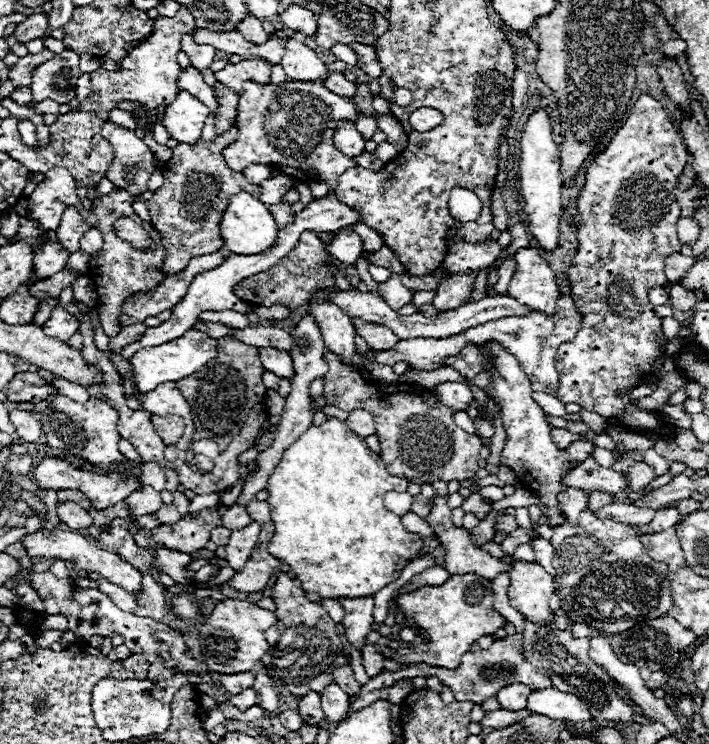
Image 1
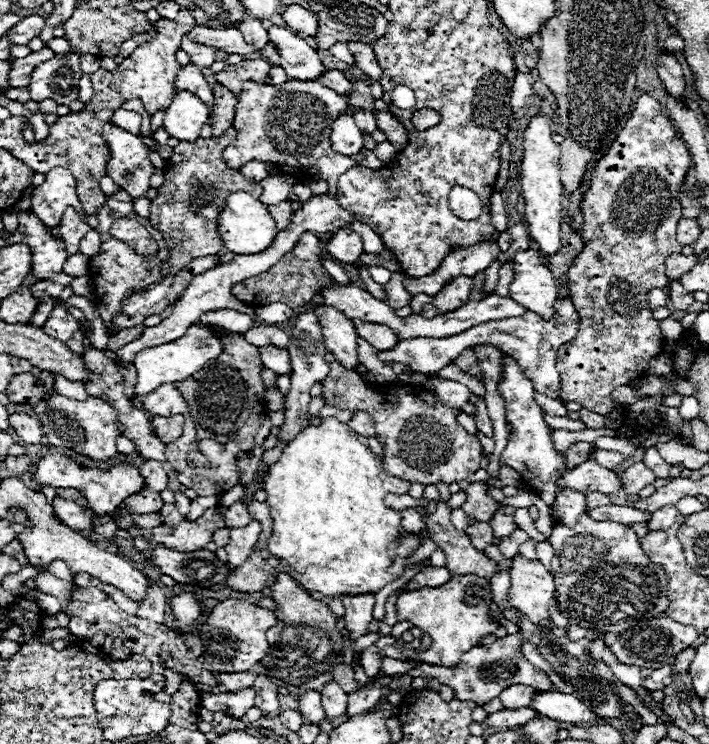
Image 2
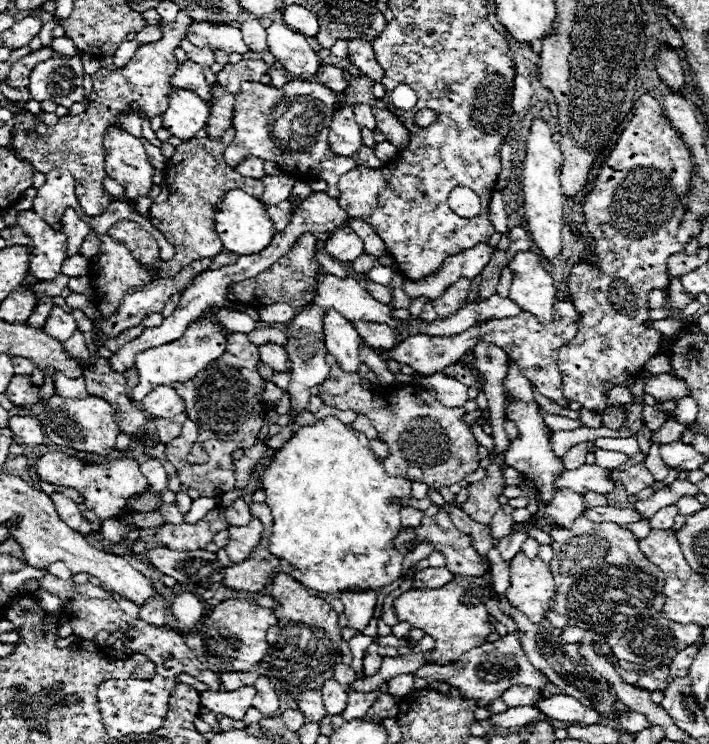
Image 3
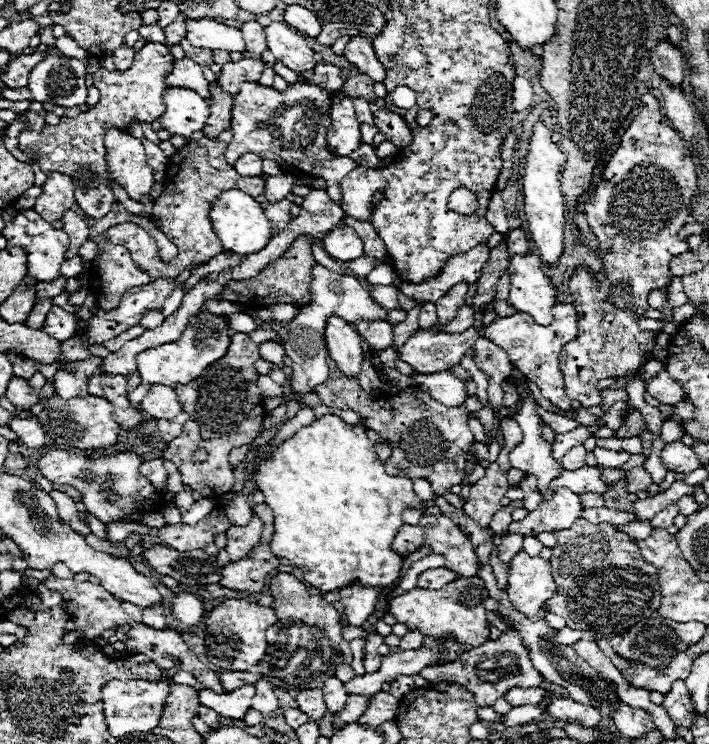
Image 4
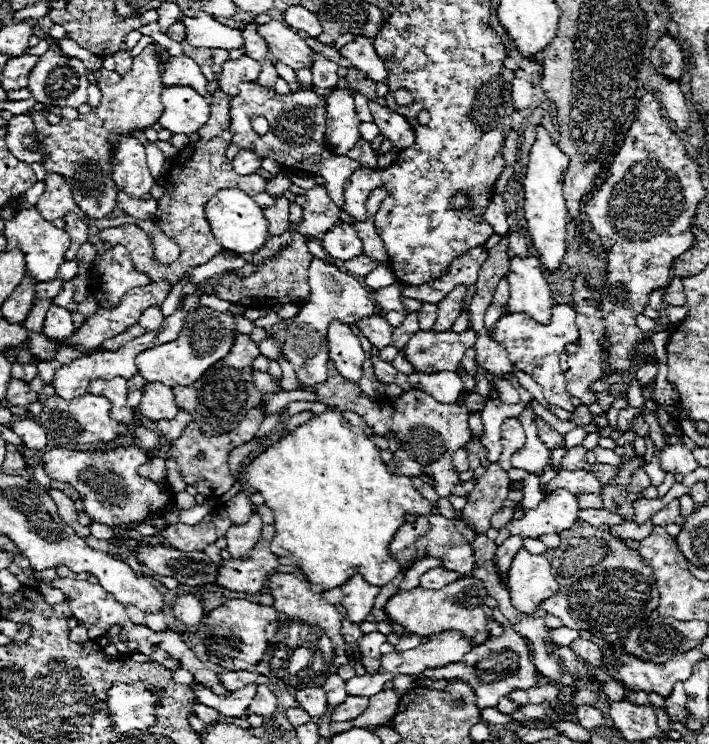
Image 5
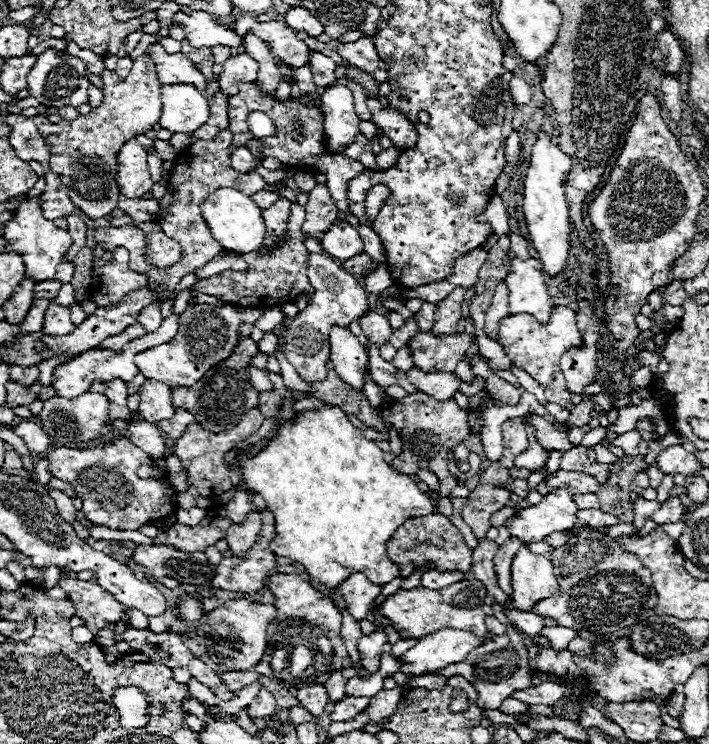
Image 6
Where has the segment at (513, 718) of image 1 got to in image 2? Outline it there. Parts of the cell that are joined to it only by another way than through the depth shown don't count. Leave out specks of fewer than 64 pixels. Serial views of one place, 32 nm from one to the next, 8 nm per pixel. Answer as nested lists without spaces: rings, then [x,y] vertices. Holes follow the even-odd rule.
[[[518,708],[518,710],[500,710],[490,714],[484,722],[492,728],[512,728],[512,726],[522,726],[526,724],[526,720],[538,716],[538,712],[534,712],[532,708]]]

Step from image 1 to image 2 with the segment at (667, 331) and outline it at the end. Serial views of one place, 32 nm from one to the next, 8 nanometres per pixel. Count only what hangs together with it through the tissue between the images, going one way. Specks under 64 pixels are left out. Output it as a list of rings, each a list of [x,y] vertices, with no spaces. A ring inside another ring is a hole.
[[[671,317],[665,318],[659,322],[660,330],[667,341],[680,340],[684,330],[681,322],[672,319]]]

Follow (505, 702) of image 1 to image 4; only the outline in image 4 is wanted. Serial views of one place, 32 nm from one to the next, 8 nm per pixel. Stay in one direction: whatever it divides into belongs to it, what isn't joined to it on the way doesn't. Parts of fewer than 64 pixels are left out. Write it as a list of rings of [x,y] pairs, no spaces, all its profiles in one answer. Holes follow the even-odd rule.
[[[512,688],[504,698],[514,706],[522,706],[522,704],[540,704],[552,696],[554,692],[546,692],[544,688]]]

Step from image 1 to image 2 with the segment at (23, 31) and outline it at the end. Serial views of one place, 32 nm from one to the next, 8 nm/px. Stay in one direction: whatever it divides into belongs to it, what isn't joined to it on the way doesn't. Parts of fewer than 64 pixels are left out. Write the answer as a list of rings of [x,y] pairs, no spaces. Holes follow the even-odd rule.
[[[32,14],[24,20],[20,20],[18,24],[14,24],[6,34],[4,38],[12,44],[20,44],[20,46],[26,46],[32,38],[36,38],[44,28],[44,18],[40,18],[38,14]]]

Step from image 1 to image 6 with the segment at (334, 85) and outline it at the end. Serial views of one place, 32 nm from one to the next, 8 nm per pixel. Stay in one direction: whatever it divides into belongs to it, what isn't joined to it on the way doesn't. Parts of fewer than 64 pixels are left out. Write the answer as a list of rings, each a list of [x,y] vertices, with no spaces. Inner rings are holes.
[[[310,50],[310,68],[312,68],[314,84],[316,84],[318,88],[324,88],[324,86],[336,82],[336,78],[334,78],[336,62],[330,60],[328,56],[324,56],[322,52],[314,52],[314,50]]]

